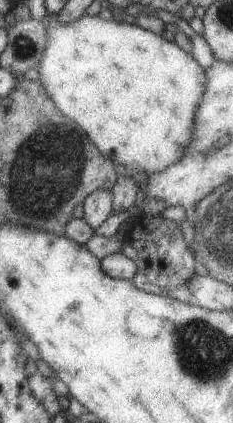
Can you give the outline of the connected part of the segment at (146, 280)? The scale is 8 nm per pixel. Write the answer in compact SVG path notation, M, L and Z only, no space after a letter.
M143 214L133 220L131 227L122 236L120 252L136 265L131 281L137 289L173 298L187 305L196 305L187 289L187 281L195 277L196 259L183 240L179 223L161 215L152 217Z

